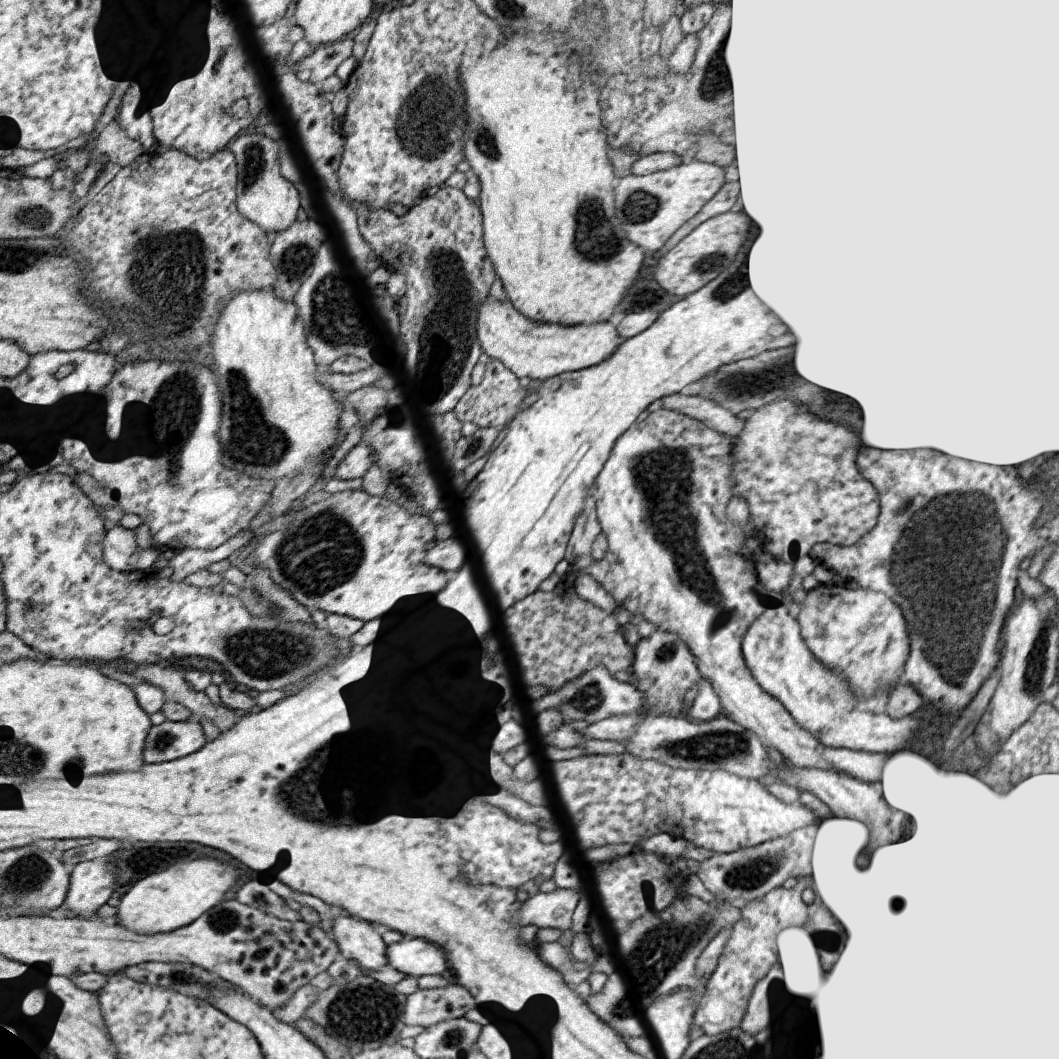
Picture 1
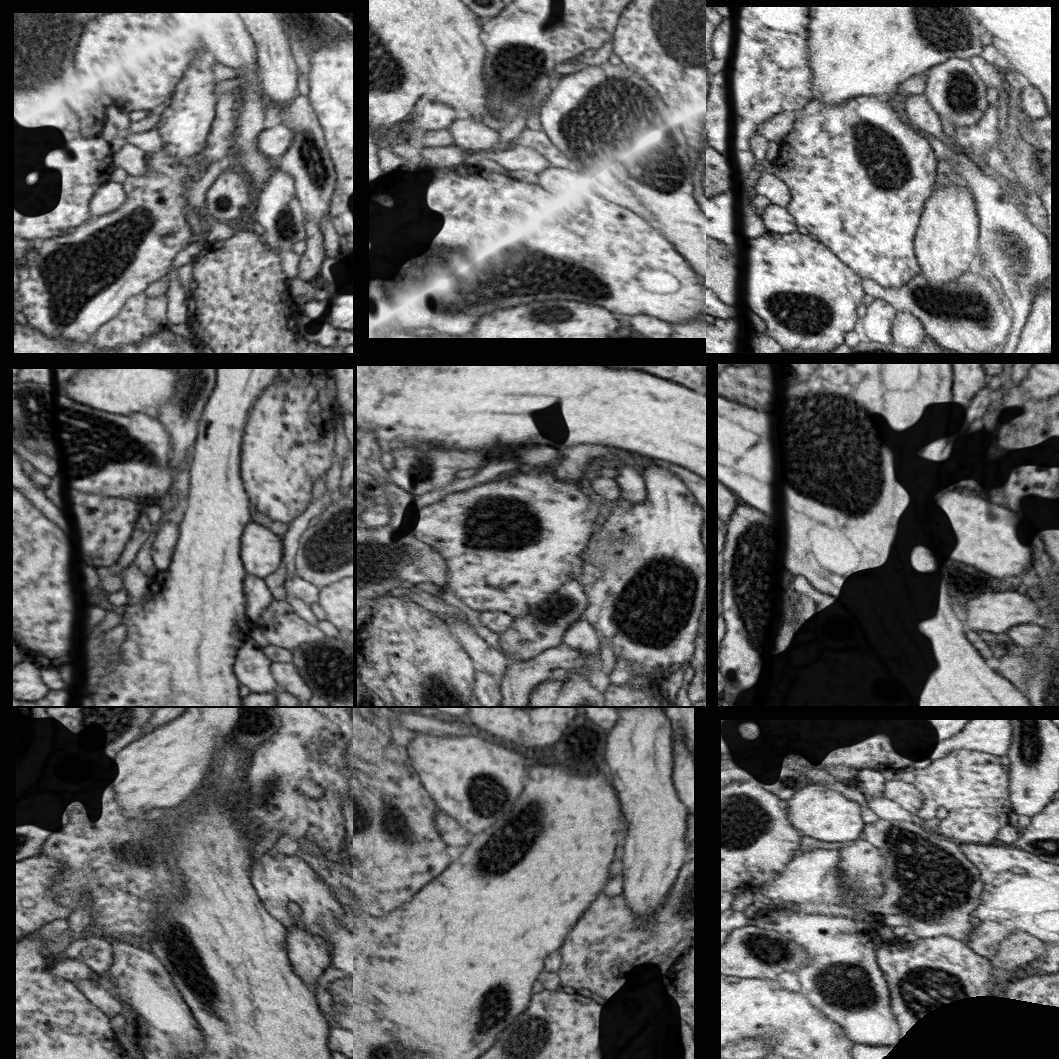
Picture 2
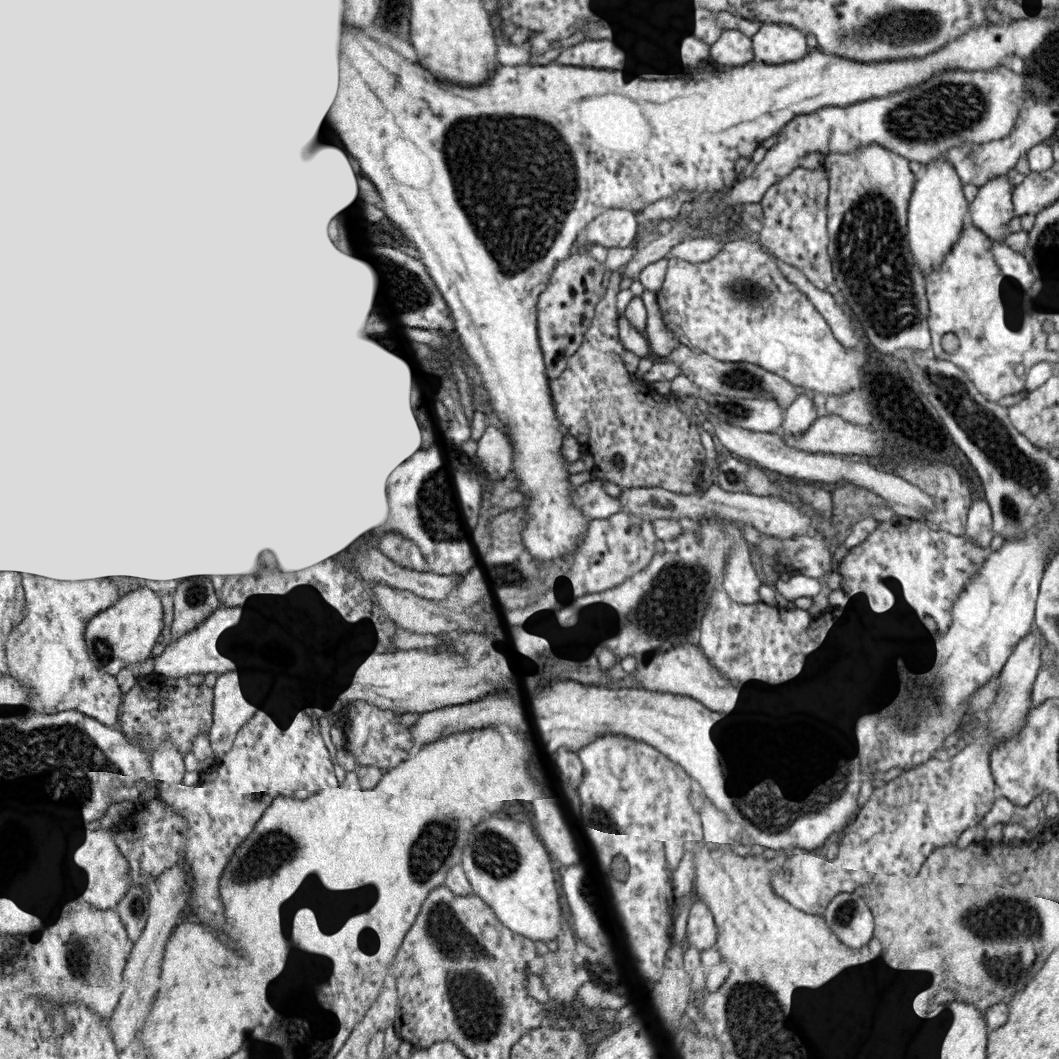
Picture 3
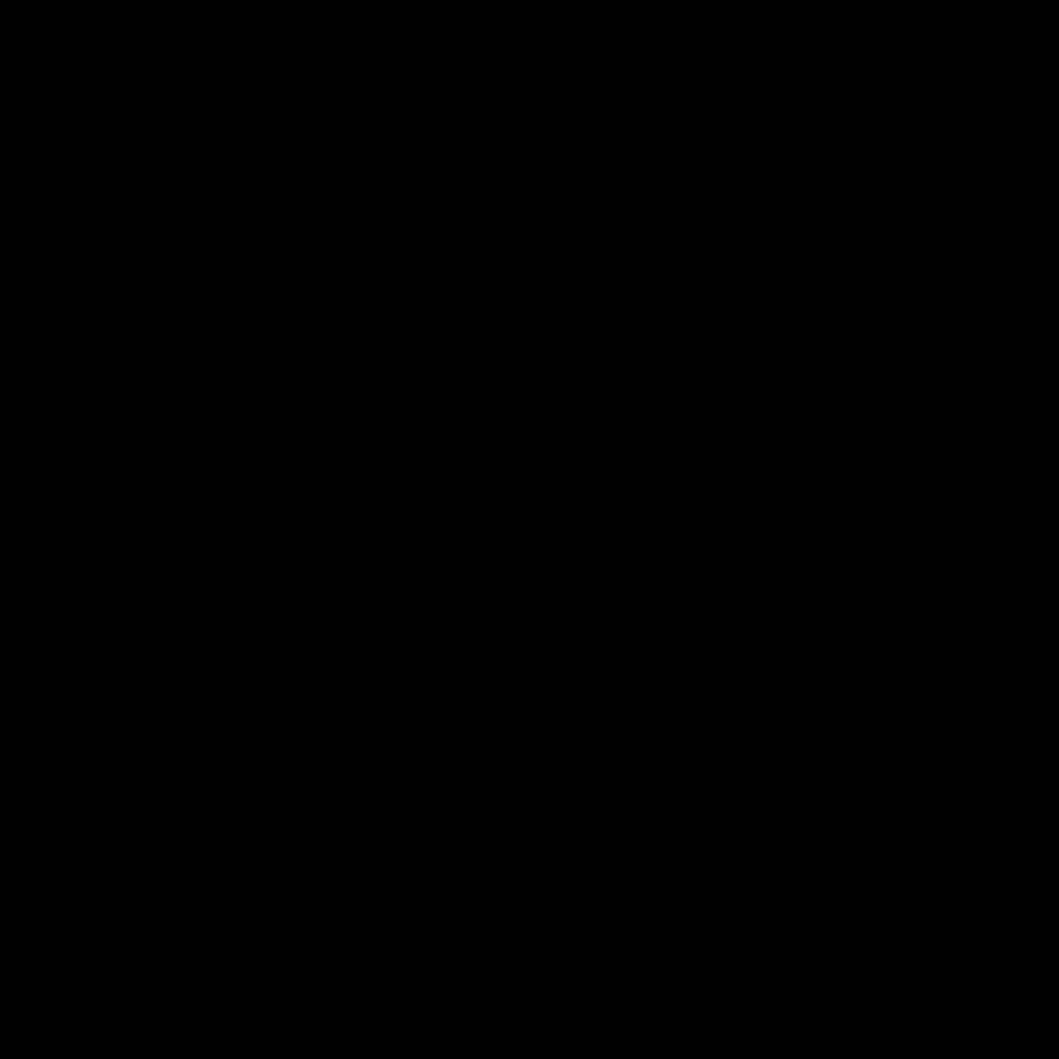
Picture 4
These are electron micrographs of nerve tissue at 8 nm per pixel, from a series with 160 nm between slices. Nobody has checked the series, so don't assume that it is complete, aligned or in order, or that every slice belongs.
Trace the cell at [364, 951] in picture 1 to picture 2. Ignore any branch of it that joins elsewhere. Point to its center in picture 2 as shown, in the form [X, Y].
[970, 378]

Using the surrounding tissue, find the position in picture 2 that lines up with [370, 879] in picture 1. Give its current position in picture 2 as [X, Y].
[911, 389]

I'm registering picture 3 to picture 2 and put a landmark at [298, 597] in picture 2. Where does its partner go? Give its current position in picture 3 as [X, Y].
[735, 0]

